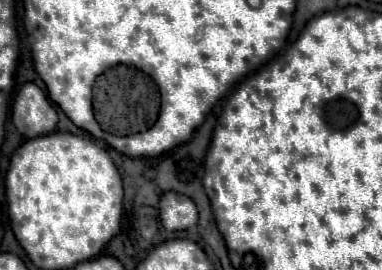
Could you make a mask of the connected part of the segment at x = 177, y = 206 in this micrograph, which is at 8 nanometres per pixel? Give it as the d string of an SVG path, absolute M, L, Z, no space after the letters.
M165 192L161 196L159 208L161 222L167 230L185 230L189 226L195 226L199 220L197 206L193 204L193 200L177 192Z

